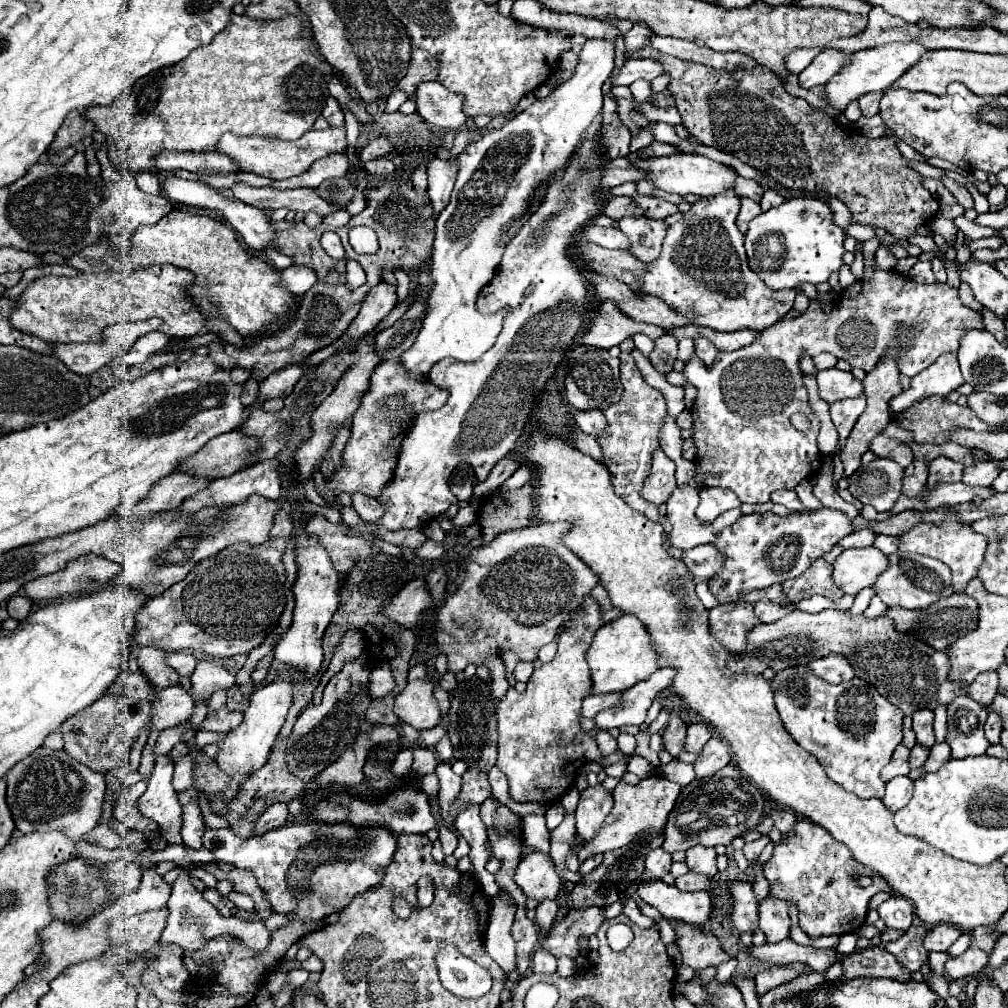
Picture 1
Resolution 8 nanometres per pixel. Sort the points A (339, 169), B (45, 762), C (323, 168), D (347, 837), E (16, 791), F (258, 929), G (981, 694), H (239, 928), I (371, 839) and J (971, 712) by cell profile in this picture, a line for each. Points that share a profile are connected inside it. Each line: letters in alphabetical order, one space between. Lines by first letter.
A C
B E
D I
F H
G
J

